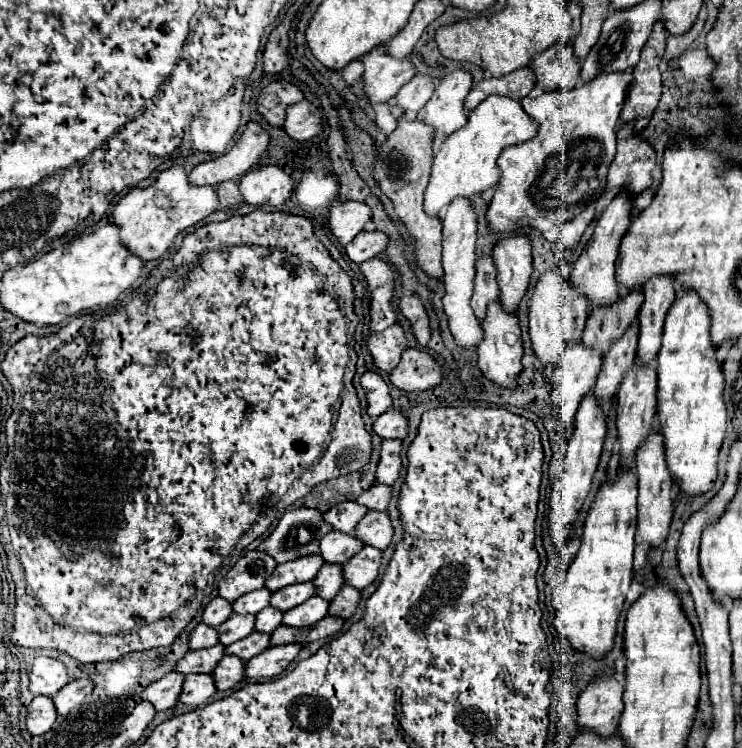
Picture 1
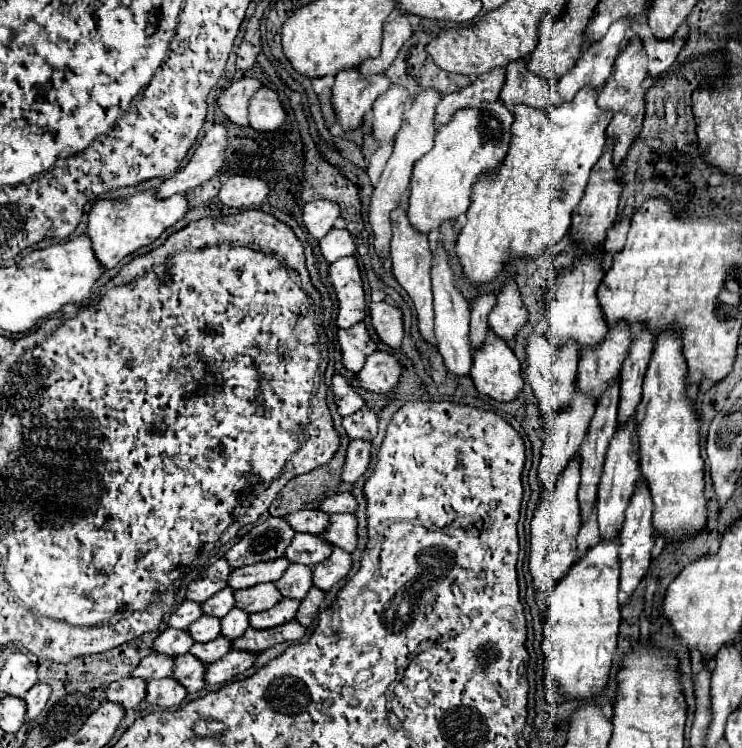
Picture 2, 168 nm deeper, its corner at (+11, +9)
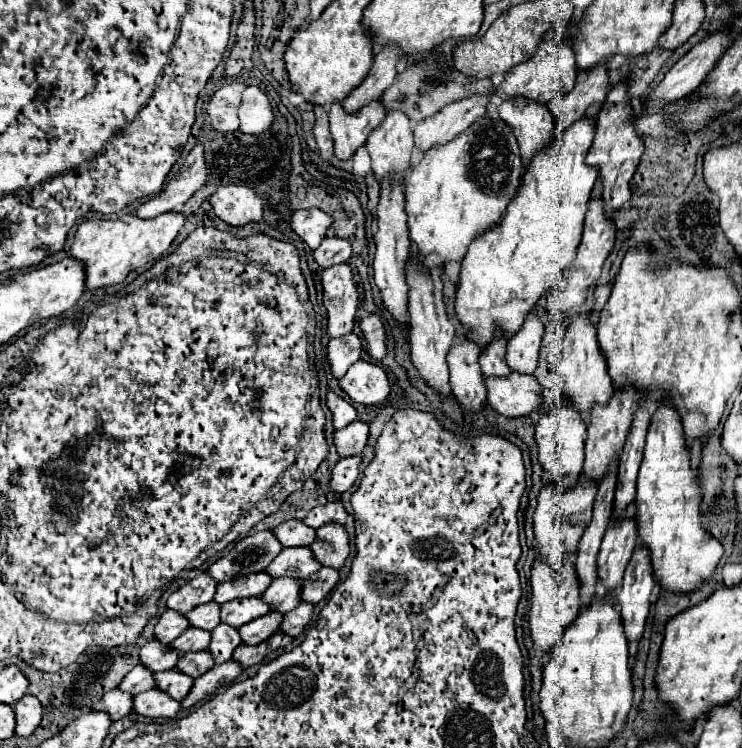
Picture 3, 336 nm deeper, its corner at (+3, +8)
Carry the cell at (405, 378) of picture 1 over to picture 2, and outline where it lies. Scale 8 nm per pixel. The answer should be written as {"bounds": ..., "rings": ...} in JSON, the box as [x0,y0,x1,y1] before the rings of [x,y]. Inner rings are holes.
{"bounds":[355,351,401,393],"rings":[[[375,351],[365,359],[365,365],[359,373],[355,373],[355,379],[359,387],[371,391],[371,393],[387,393],[397,385],[401,377],[401,365],[399,361],[383,351]]]}

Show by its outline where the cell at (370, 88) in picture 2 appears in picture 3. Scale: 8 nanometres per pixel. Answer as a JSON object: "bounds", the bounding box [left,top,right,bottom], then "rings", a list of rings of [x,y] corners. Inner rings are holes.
{"bounds":[329,100,385,160],"rings":[[[373,100],[359,112],[347,112],[341,102],[333,102],[329,118],[331,136],[335,138],[335,154],[341,160],[347,160],[367,142],[369,132],[381,124],[385,118],[385,106],[381,106],[381,100]]]}

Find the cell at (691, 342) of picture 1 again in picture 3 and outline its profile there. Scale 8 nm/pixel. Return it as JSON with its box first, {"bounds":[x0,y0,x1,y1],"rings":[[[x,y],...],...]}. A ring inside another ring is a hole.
{"bounds":[635,406,723,592],"rings":[[[657,406],[653,412],[635,506],[639,540],[651,550],[657,582],[673,592],[691,592],[709,580],[723,556],[723,546],[701,526],[701,472],[691,466],[691,450],[685,450],[685,432],[673,406]]]}

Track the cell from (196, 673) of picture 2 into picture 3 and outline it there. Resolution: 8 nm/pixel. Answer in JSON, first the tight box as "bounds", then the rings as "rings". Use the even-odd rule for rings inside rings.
{"bounds":[155,668,195,700],"rings":[[[175,668],[165,672],[155,672],[155,680],[157,680],[157,688],[167,692],[175,700],[183,700],[195,682],[193,678],[189,678],[189,674],[181,674]]]}

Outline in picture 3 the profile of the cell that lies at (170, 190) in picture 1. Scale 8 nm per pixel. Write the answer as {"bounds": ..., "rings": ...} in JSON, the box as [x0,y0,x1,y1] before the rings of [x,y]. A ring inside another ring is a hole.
{"bounds":[69,212,185,290],"rings":[[[165,212],[149,220],[137,218],[137,214],[123,214],[115,220],[89,218],[77,228],[75,242],[69,254],[85,262],[89,290],[119,284],[125,280],[125,276],[131,270],[137,270],[147,262],[153,262],[155,258],[165,254],[183,224],[185,224],[185,216],[181,212]]]}

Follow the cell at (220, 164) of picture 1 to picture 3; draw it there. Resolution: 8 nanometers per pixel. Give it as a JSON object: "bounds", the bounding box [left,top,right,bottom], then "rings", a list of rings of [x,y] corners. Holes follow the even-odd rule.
{"bounds":[135,144,209,218],"rings":[[[197,144],[181,164],[179,174],[173,180],[169,180],[157,196],[141,204],[135,214],[139,218],[153,218],[157,214],[171,212],[173,208],[185,204],[199,188],[203,188],[207,182],[207,176],[209,174],[205,164],[205,148]]]}

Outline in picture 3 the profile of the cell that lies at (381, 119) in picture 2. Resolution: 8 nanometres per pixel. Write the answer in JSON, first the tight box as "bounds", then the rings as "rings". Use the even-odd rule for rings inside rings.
{"bounds":[367,110,413,182],"rings":[[[391,110],[377,130],[369,134],[367,150],[373,160],[371,170],[379,182],[391,172],[395,172],[395,178],[403,178],[413,150],[413,130],[409,116],[401,110]]]}

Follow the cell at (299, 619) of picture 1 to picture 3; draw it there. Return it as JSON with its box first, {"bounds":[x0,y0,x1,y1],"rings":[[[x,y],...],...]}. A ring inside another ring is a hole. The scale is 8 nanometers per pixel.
{"bounds":[241,610,283,644],"rings":[[[277,610],[241,626],[241,638],[243,642],[247,644],[261,644],[265,640],[269,640],[275,632],[279,632],[281,628],[281,622],[283,622],[283,614],[277,614]]]}

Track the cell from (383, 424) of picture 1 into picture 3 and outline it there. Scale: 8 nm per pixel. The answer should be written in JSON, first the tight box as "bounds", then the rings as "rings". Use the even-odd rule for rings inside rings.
{"bounds":[335,420,369,458],"rings":[[[355,420],[349,426],[337,430],[335,432],[335,446],[337,446],[339,456],[347,458],[347,456],[361,454],[367,438],[369,438],[369,424],[361,422],[361,420]]]}

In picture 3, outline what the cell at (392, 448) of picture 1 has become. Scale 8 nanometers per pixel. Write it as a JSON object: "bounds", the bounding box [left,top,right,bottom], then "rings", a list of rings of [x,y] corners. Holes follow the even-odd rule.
{"bounds":[331,456,361,492],"rings":[[[359,456],[339,460],[337,466],[333,468],[333,474],[331,474],[331,490],[333,492],[349,490],[355,484],[357,476],[359,476],[359,466],[361,466]]]}

